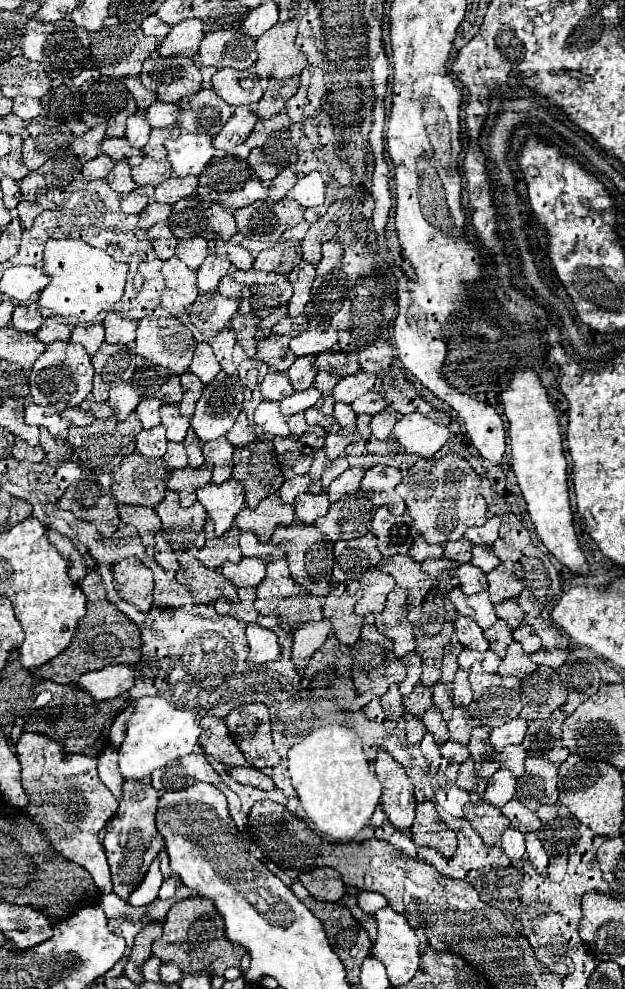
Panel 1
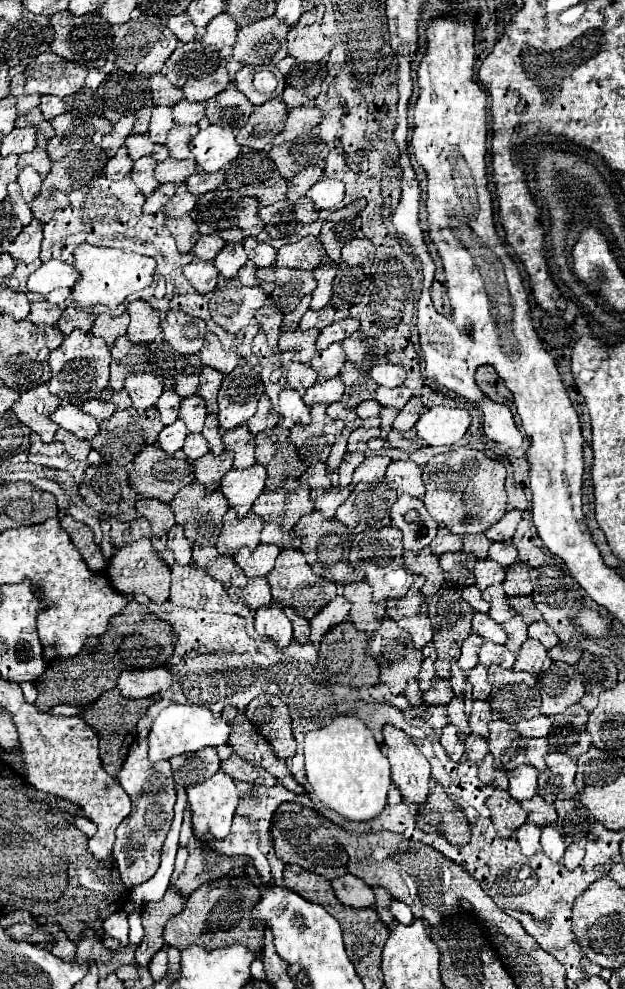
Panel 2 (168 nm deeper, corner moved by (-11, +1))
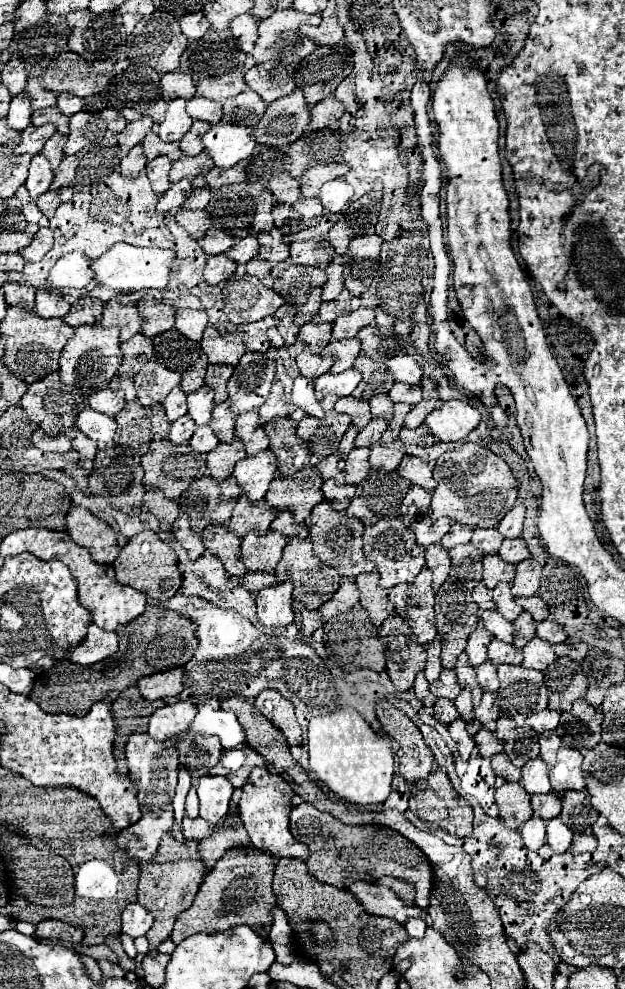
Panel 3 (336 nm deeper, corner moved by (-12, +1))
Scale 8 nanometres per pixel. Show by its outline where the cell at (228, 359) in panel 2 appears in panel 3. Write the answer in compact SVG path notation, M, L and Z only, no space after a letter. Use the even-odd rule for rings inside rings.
M207 327L201 339L201 349L213 365L237 365L245 353L241 341L225 341L215 327Z

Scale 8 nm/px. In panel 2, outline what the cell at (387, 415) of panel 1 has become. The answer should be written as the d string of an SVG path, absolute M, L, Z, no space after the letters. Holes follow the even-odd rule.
M412 397L412 399L406 403L406 407L400 411L400 415L396 417L394 429L398 429L398 431L408 431L408 429L412 429L412 427L416 425L416 421L420 419L422 413L424 413L422 401L420 401L418 397Z

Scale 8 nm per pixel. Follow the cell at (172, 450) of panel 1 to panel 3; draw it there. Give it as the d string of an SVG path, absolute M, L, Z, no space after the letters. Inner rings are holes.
M203 425L203 427L197 427L189 445L197 451L197 453L209 453L211 449L215 449L219 443L219 439L215 437L215 433L211 431L209 425Z

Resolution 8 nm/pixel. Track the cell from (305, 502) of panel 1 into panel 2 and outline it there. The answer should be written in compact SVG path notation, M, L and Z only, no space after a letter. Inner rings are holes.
M332 487L328 491L324 491L324 489L312 491L312 499L316 503L316 509L322 511L322 515L328 519L334 517L336 507L342 505L348 499L348 495L350 495L350 491L342 489L342 487Z

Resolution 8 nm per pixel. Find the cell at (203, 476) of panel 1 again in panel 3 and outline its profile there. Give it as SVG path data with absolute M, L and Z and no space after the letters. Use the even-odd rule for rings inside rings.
M233 439L231 443L219 443L213 451L207 453L207 473L217 481L223 481L231 477L235 463L241 461L243 457L245 447L239 439Z

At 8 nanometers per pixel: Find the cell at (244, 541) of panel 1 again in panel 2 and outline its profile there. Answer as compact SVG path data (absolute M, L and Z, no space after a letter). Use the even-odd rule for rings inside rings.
M266 523L264 529L262 529L262 535L260 535L260 541L262 543L274 543L278 547L290 547L292 543L292 537L282 533L280 525L278 523Z

